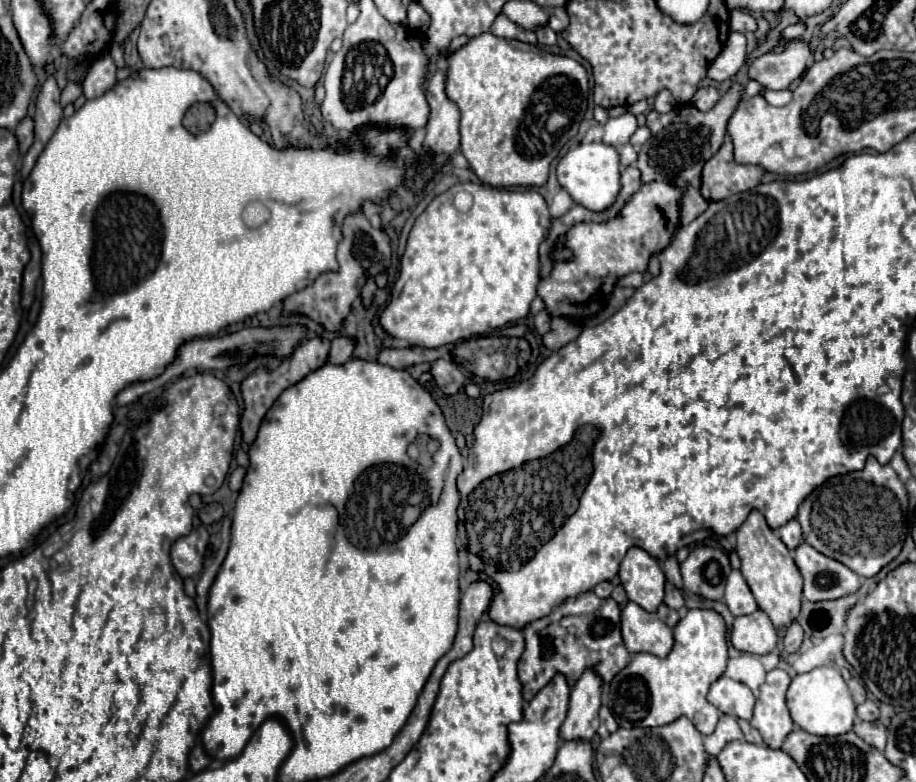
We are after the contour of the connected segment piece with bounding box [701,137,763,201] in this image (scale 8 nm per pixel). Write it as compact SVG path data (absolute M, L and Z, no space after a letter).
M725 137L721 149L703 167L701 195L707 201L721 201L735 193L757 187L761 177L761 167L739 165L733 161L733 145L731 139Z

